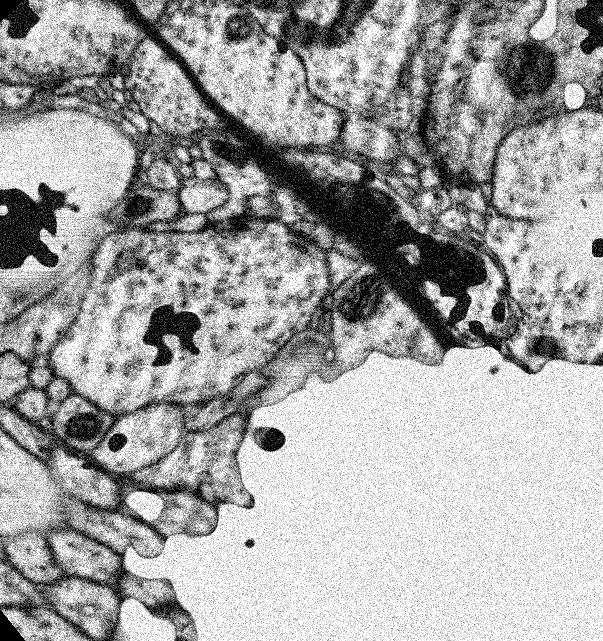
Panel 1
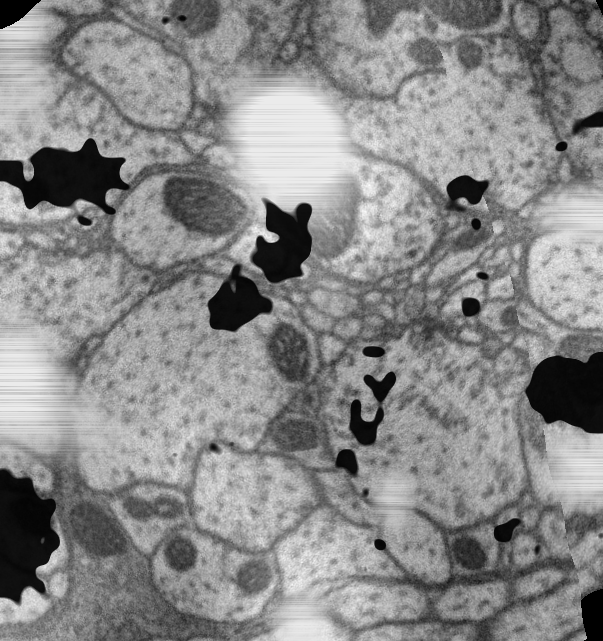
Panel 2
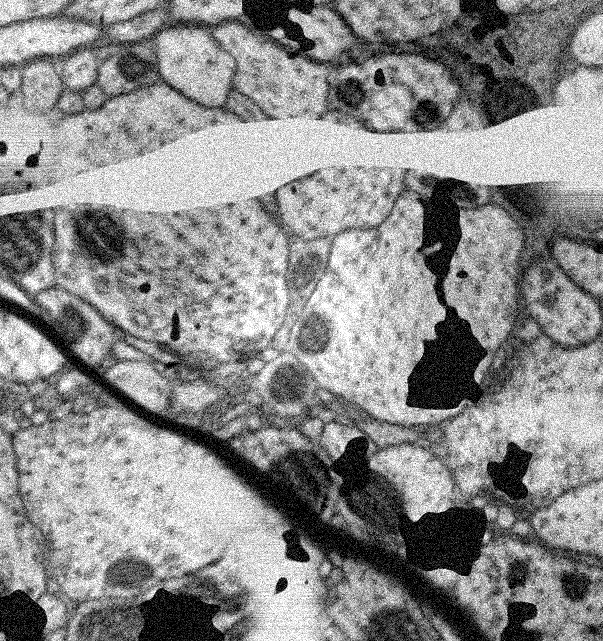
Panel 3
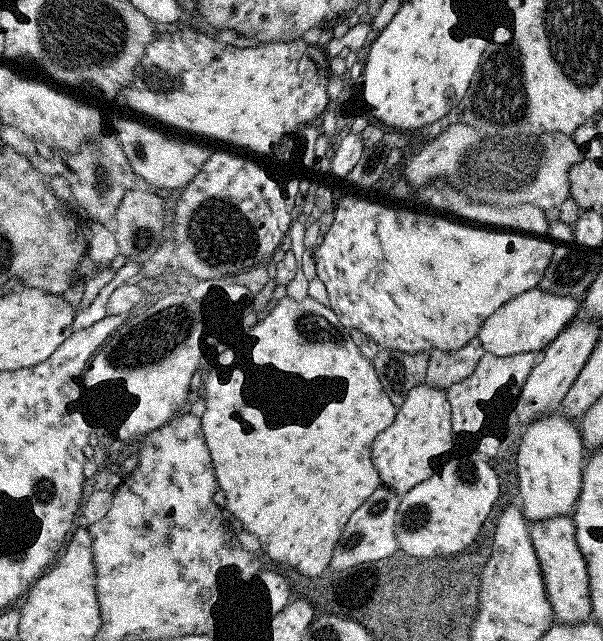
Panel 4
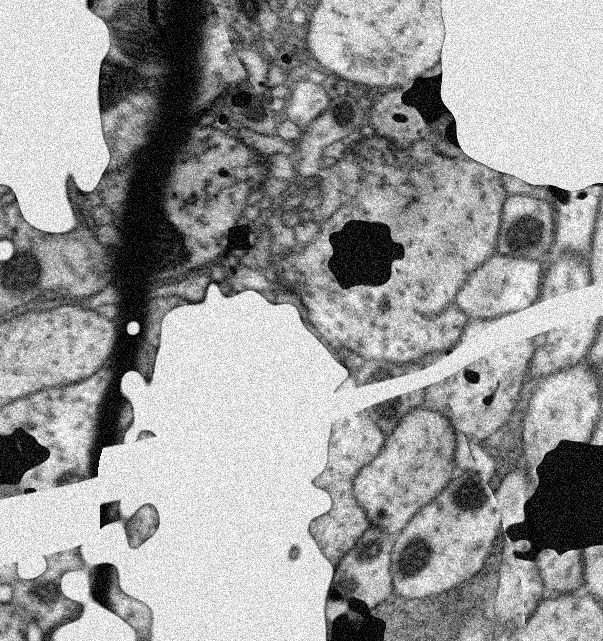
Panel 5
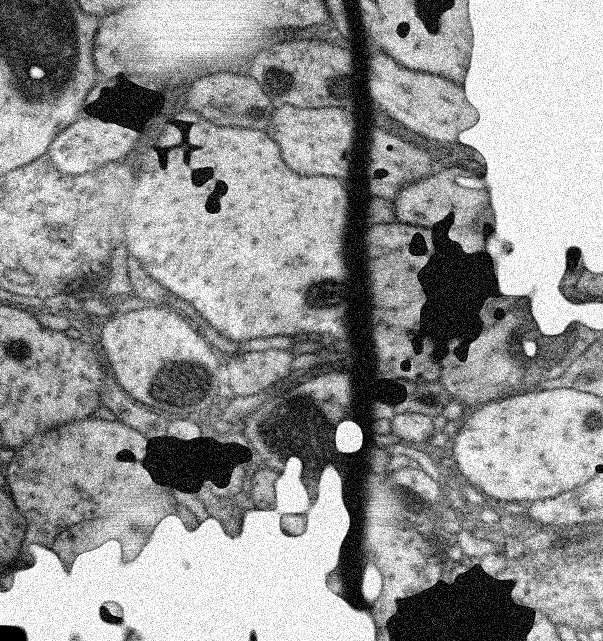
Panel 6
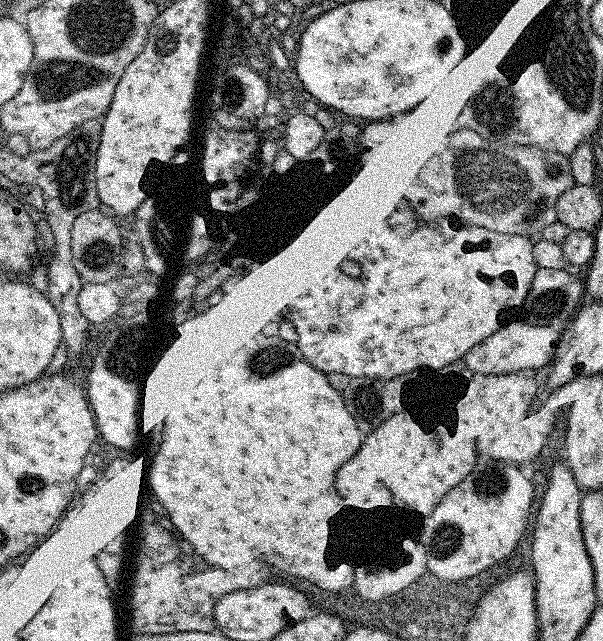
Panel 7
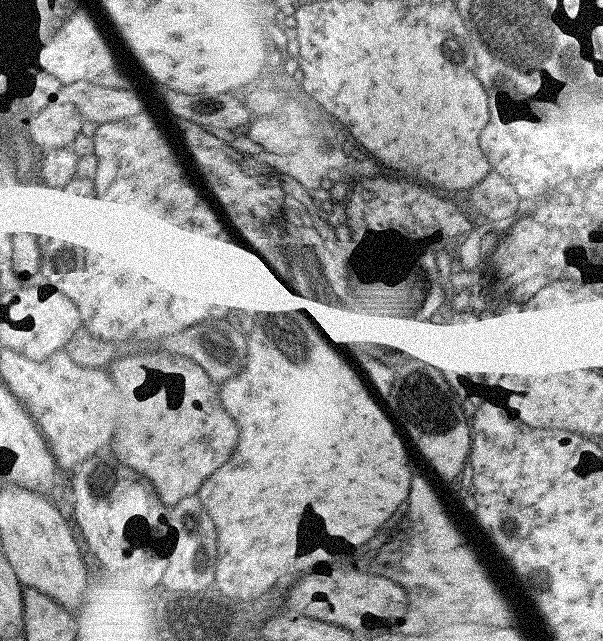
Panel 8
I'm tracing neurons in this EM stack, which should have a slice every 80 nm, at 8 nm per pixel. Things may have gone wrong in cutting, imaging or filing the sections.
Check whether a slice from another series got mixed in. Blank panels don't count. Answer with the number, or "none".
none

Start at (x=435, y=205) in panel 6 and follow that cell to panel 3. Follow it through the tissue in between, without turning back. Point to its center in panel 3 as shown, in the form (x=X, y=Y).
(x=192, y=58)

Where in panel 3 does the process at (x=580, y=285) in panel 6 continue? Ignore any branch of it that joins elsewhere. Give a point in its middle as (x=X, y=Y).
(x=41, y=88)

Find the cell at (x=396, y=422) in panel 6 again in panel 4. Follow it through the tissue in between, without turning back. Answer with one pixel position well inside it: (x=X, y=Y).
(x=346, y=156)

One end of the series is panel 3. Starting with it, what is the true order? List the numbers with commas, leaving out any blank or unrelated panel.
3, 8, 1, 2, 4, 5, 7, 6

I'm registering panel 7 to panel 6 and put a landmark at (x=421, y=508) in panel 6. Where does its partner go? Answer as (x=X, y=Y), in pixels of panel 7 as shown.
(x=235, y=67)

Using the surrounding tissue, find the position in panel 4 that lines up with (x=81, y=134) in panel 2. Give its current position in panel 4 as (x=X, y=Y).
(x=11, y=413)

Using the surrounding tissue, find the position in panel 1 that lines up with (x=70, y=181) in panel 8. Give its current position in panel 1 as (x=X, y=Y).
(x=50, y=410)

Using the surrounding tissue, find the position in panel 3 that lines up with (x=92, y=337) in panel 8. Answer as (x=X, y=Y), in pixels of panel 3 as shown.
(x=241, y=116)

